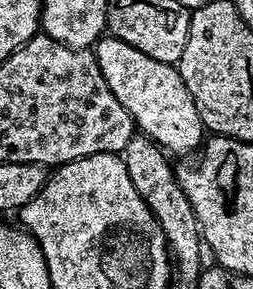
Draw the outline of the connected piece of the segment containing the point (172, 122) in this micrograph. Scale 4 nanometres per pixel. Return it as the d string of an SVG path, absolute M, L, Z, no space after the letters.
M111 34L97 40L95 55L107 86L111 86L111 94L119 98L119 102L131 114L134 125L144 135L160 144L169 154L196 153L202 147L207 129L201 120L201 111L195 106L191 90L187 90L180 71L174 65L155 62L155 58L147 58L143 50L135 50L135 46L127 46L127 42Z

